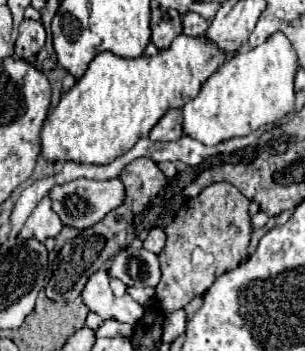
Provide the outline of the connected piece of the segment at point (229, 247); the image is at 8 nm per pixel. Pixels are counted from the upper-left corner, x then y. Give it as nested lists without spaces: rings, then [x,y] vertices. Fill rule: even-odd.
[[[215,182],[207,186],[199,196],[191,198],[181,220],[187,220],[183,230],[175,224],[165,228],[167,242],[165,248],[157,254],[161,264],[161,282],[157,284],[157,302],[163,314],[185,308],[195,296],[203,296],[219,274],[239,266],[247,256],[247,246],[251,240],[253,224],[249,216],[249,200],[229,182]],[[201,248],[215,256],[215,262],[209,268],[197,268],[191,260],[193,250]]]

